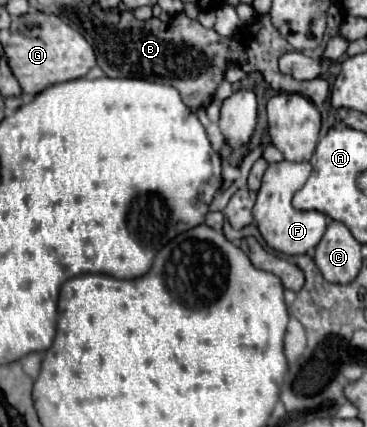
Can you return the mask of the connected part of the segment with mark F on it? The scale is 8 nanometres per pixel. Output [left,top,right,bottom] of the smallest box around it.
[254,161,328,255]

